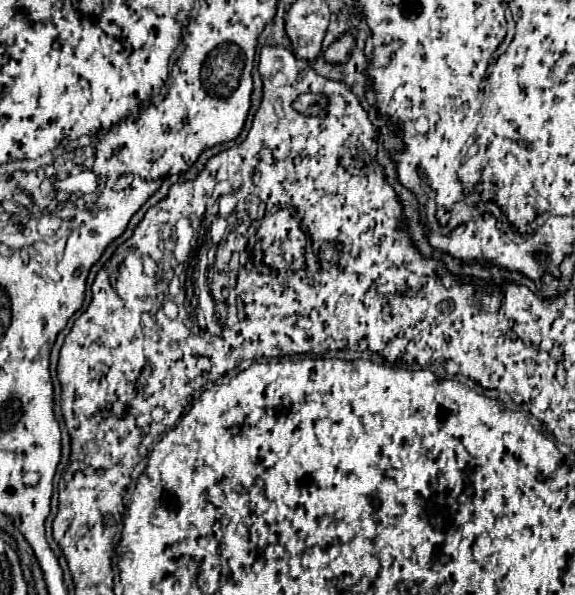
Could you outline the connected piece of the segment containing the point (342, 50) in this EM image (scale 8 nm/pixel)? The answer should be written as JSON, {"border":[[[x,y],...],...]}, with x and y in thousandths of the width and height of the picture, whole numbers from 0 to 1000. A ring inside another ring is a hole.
{"border":[[[595,61],[595,64],[581,71],[581,74],[563,87],[563,97],[567,97],[570,104],[595,104],[595,101],[602,101],[605,84],[612,81],[612,74],[609,74],[605,67],[612,67],[612,64],[609,64],[609,61]]]}

